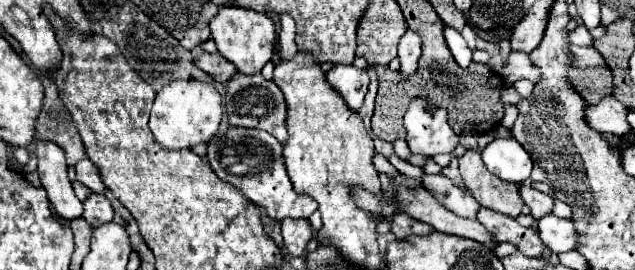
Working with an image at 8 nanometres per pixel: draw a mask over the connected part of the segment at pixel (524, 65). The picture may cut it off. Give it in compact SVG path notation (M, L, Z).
M512 51L508 57L508 63L502 67L506 83L514 83L518 79L530 79L536 81L538 79L538 71L532 67L528 54L524 52Z

